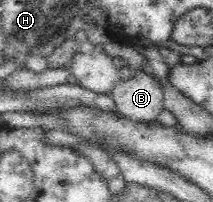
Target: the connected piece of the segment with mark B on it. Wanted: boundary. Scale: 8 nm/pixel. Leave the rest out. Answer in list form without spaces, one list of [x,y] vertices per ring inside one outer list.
[[[132,71],[129,80],[119,81],[109,92],[117,110],[131,120],[155,121],[164,109],[160,80],[145,71]]]

